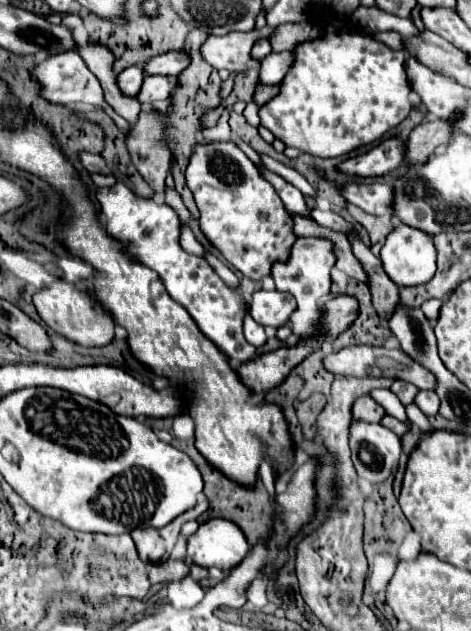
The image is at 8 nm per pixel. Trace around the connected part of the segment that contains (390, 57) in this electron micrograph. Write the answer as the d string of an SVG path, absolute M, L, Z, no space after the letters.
M310 17L324 31L322 37L298 43L292 53L296 61L288 69L280 83L280 93L260 107L260 119L266 129L274 133L276 139L284 141L286 147L300 149L314 157L340 157L362 145L378 141L384 133L402 123L410 113L410 85L404 71L404 51L394 51L384 43L376 41L366 33L348 31L344 19L320 19Z

